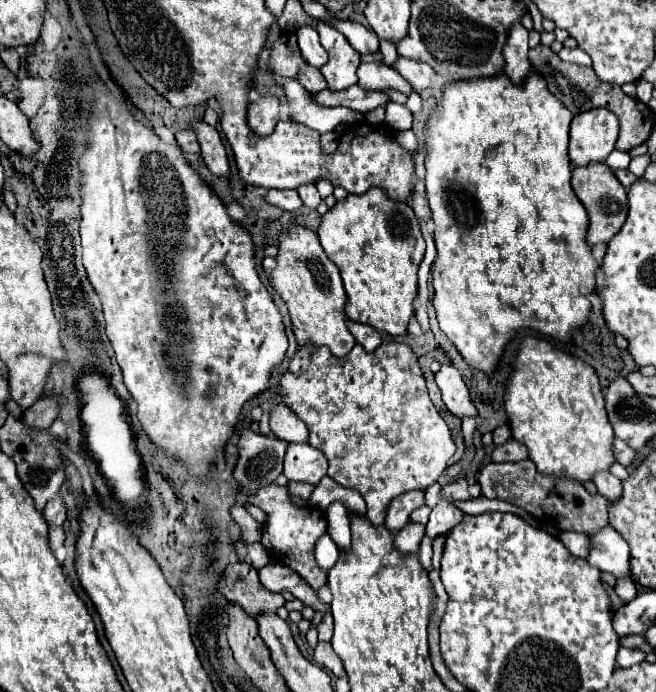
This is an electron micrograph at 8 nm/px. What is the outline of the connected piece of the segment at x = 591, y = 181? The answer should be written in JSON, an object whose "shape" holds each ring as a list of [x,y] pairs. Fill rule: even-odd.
{"shape":[[[590,163],[588,167],[576,167],[572,171],[572,187],[588,211],[588,219],[590,219],[588,235],[586,235],[588,245],[594,247],[598,243],[608,243],[626,221],[626,211],[628,211],[626,189],[616,179],[614,171],[604,163]]]}

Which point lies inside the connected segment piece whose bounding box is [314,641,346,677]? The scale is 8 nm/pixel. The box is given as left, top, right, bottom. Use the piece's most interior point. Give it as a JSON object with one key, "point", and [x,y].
{"point":[324,655]}

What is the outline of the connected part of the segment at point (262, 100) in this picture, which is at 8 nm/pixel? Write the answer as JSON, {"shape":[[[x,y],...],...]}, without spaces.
{"shape":[[[260,95],[248,105],[248,125],[256,135],[260,137],[270,135],[278,121],[280,121],[280,99],[276,95]]]}

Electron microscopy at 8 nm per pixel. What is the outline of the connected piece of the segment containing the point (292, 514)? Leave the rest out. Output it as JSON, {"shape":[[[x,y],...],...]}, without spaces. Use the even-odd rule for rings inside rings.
{"shape":[[[268,485],[268,487],[260,489],[252,499],[246,499],[246,497],[242,497],[242,499],[258,505],[262,511],[268,513],[268,521],[262,529],[262,545],[266,547],[266,551],[272,553],[276,559],[280,559],[290,569],[294,569],[314,591],[324,587],[326,585],[326,571],[320,569],[314,559],[316,541],[328,531],[324,511],[310,507],[310,505],[294,507],[288,499],[286,487],[276,487],[276,485]]]}

